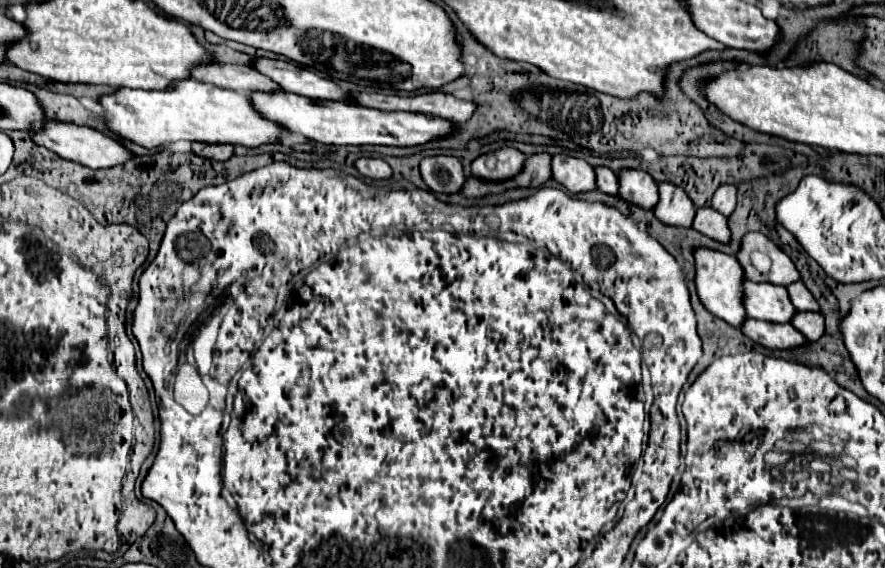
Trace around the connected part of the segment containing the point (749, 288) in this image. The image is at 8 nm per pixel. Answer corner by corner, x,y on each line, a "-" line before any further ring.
743,280
743,306
749,318
765,322
789,322
795,308
783,286

